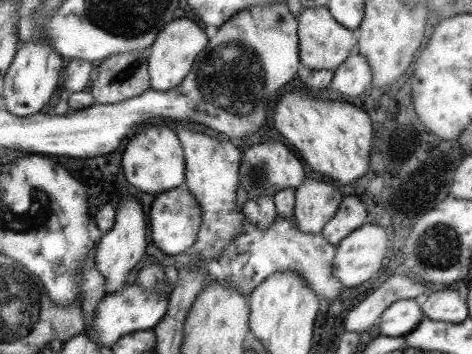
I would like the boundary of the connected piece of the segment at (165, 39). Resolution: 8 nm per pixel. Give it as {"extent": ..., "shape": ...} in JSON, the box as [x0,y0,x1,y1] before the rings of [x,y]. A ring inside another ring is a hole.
{"extent":[148,17,208,91],"shape":[[[183,17],[167,23],[148,47],[149,87],[154,91],[166,91],[178,86],[190,72],[196,54],[200,53],[207,43],[208,37],[193,20]]]}

